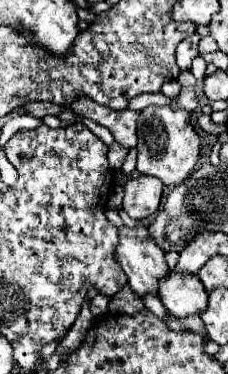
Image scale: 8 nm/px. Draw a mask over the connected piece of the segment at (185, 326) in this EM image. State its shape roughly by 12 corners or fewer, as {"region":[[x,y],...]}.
{"region":[[169,316],[167,324],[175,332],[197,332],[203,340],[205,326],[199,316]]}

